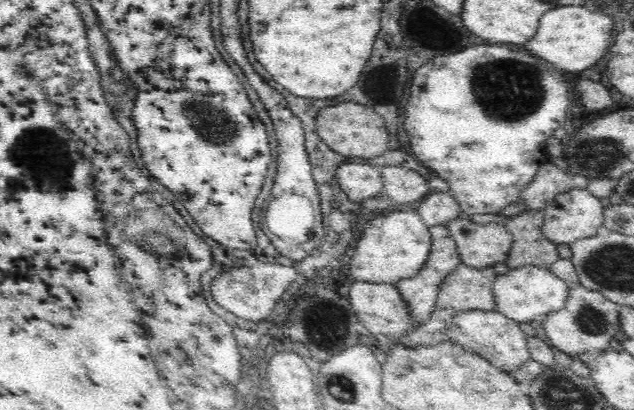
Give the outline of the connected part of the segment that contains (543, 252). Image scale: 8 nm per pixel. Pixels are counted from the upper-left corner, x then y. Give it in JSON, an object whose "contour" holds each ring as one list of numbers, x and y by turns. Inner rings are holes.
{"contour":[[525,210,504,221,506,229,513,237,505,261,510,270,524,265,550,268,559,258,557,245,542,233,543,216,543,212]]}

